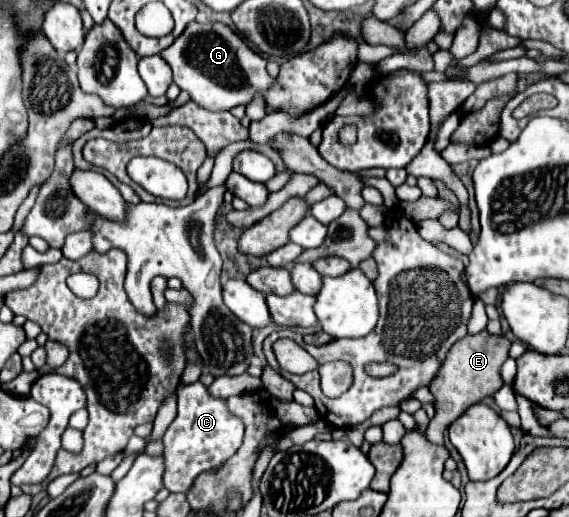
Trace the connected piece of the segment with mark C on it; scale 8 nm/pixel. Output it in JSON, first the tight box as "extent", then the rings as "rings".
{"extent":[164,381,244,493],"rings":[[[200,381],[184,385],[178,385],[178,415],[170,423],[168,431],[164,433],[164,459],[166,459],[166,471],[164,471],[164,487],[172,493],[188,493],[194,479],[214,469],[216,465],[222,465],[226,459],[230,459],[236,449],[240,447],[244,437],[244,425],[240,417],[234,417],[230,409],[226,409],[226,399],[216,399],[208,393],[208,387]]]}

